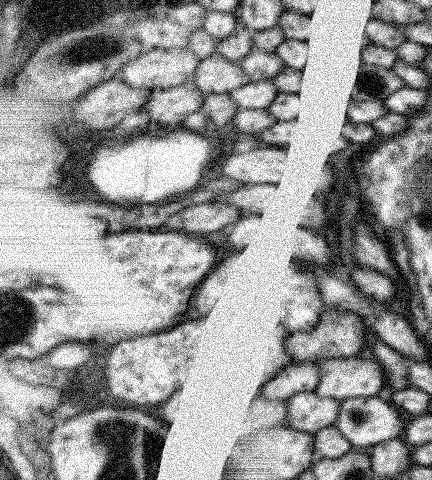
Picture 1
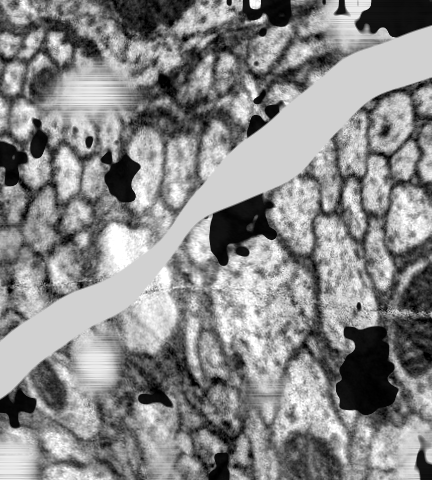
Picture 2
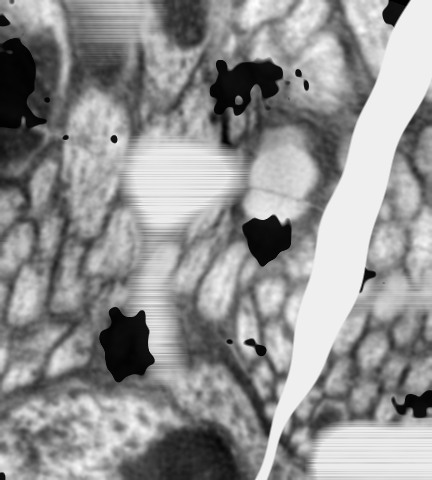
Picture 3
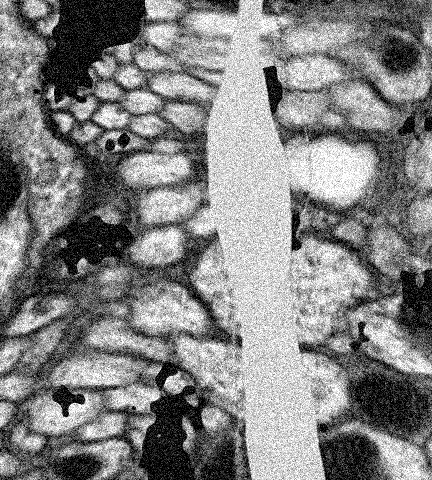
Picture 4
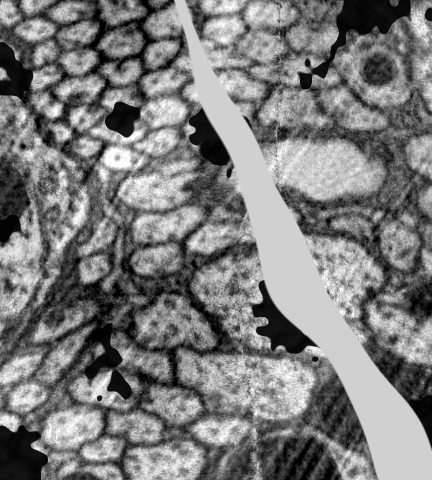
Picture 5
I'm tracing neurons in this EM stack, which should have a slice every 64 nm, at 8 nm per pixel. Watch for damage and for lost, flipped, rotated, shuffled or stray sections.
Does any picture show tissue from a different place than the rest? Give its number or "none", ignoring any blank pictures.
none

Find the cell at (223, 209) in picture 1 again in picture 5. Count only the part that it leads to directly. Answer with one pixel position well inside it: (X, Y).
(210, 240)

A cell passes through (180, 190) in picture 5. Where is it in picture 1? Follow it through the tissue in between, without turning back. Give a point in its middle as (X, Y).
(268, 164)

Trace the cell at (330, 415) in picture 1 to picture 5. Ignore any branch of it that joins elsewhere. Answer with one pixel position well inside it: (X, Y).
(137, 428)

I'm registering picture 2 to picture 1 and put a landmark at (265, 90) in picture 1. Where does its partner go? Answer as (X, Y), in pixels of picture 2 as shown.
(60, 154)

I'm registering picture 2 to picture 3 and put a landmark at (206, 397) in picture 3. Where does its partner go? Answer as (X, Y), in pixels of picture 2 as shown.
(150, 61)

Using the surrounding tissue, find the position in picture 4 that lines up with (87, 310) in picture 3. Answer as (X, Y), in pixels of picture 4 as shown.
(82, 307)

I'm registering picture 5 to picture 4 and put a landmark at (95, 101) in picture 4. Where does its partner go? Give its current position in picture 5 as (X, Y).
(95, 110)

